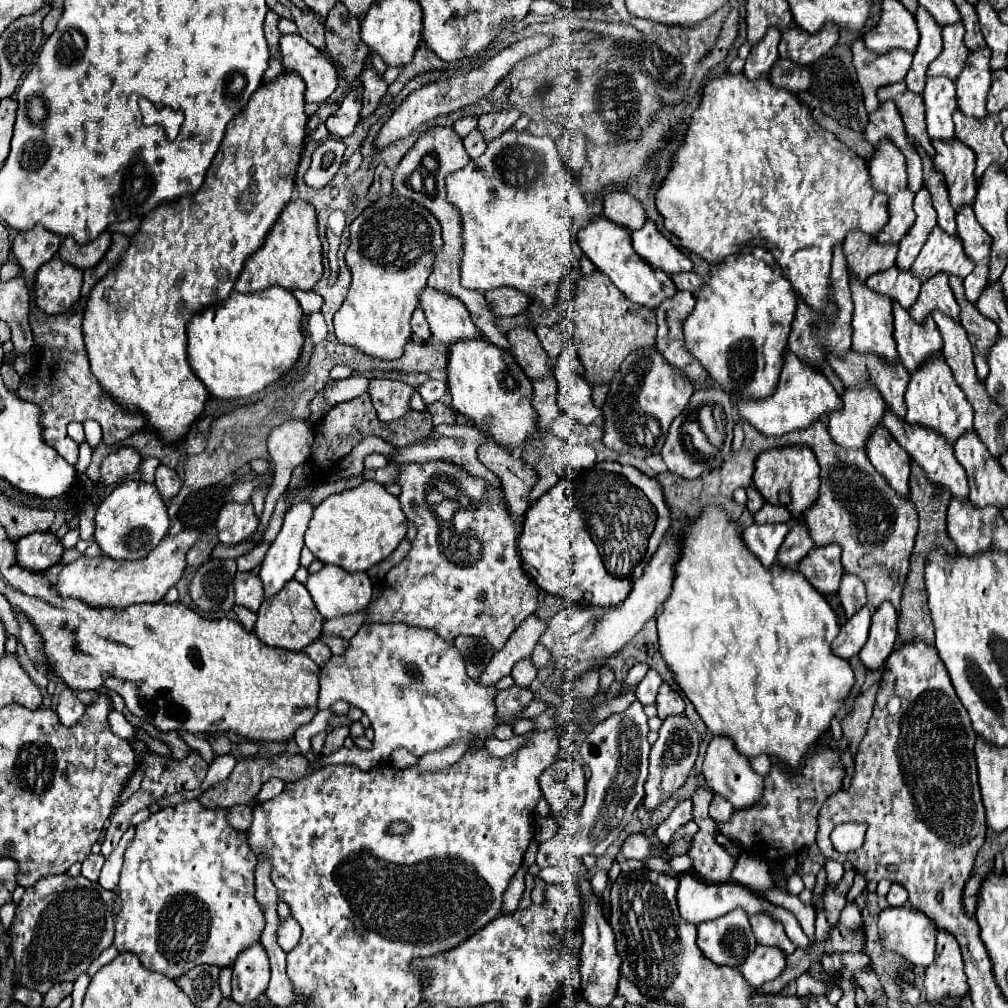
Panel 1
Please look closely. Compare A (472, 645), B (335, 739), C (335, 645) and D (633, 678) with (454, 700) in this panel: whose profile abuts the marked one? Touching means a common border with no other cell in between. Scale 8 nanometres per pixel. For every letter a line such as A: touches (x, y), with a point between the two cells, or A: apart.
A: touches (465, 661)
B: touches (333, 753)
C: touches (344, 651)
D: apart

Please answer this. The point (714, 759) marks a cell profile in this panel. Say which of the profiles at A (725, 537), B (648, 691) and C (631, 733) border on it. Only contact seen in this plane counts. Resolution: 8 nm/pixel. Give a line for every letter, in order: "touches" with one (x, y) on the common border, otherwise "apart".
A: touches (733, 743)
B: apart
C: apart

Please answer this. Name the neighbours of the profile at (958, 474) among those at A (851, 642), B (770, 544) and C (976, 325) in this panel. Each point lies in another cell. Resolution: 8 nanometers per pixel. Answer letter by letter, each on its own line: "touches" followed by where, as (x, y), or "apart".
A: apart
B: apart
C: apart

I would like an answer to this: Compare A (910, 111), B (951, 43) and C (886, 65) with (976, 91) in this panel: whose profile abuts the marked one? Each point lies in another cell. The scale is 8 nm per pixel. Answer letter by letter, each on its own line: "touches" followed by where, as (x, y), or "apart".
A: apart
B: touches (962, 65)
C: apart

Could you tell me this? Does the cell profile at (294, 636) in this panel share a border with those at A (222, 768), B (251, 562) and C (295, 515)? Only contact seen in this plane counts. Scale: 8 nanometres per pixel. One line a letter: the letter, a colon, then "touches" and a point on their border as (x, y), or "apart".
A: apart
B: apart
C: touches (279, 591)

